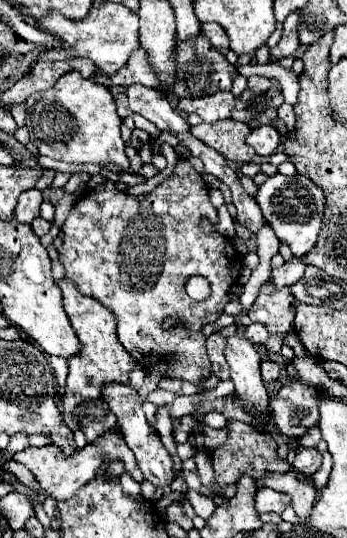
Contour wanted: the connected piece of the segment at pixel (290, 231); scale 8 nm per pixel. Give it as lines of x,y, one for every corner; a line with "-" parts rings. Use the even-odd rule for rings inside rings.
280,173
268,177
268,181
274,181
274,187
268,189
268,193
258,193
258,205
268,219
270,227
274,229
276,237
280,243
288,245
290,251
296,257
306,255
312,245
316,243
316,237
322,227
322,211
324,211
324,193
320,191
318,185
314,185
308,177
304,175
294,175
294,177
284,177
-
274,217
274,223
270,221

